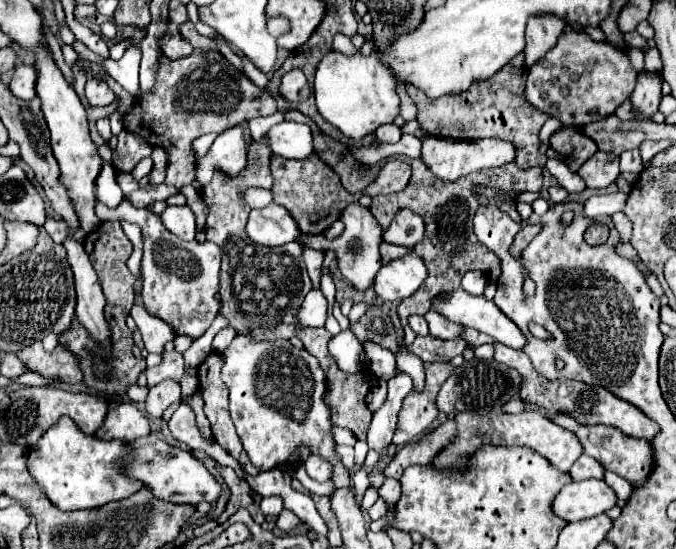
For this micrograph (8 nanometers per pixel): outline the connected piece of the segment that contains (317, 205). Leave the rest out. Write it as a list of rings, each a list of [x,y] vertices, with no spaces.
[[[311,154],[305,160],[287,160],[281,156],[271,156],[269,168],[273,176],[273,188],[271,188],[273,202],[285,206],[293,214],[303,234],[323,234],[341,216],[341,212],[349,204],[359,202],[363,194],[363,192],[349,194],[341,186],[339,174],[331,166],[327,166],[317,154]]]

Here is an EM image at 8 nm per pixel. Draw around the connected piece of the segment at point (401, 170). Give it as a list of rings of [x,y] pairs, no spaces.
[[[389,160],[387,166],[379,172],[377,182],[373,182],[369,186],[369,194],[377,196],[377,194],[391,194],[391,192],[399,192],[407,186],[411,178],[411,166],[403,160]]]

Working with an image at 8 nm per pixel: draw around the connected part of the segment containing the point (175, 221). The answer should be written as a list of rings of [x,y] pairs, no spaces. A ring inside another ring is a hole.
[[[167,206],[161,214],[161,222],[175,236],[183,240],[195,240],[195,216],[189,206]]]

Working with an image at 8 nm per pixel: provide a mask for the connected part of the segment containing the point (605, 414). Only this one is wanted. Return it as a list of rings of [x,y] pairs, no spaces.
[[[465,328],[463,338],[467,342],[493,342],[495,344],[495,360],[507,364],[509,368],[513,368],[513,370],[517,370],[521,374],[523,384],[521,384],[519,396],[525,402],[541,406],[541,408],[545,408],[549,412],[565,412],[565,414],[573,416],[579,424],[603,424],[603,426],[619,428],[625,436],[631,436],[631,438],[651,440],[659,432],[657,424],[653,420],[645,418],[645,414],[641,414],[639,408],[633,408],[633,404],[625,404],[623,400],[617,400],[609,390],[601,388],[601,386],[589,386],[589,384],[573,382],[573,380],[555,380],[555,382],[543,380],[543,376],[539,376],[535,372],[535,368],[531,366],[531,360],[521,350],[513,350],[509,346],[497,344],[495,340],[491,340],[491,336],[481,334],[477,330],[471,330],[471,328]]]

